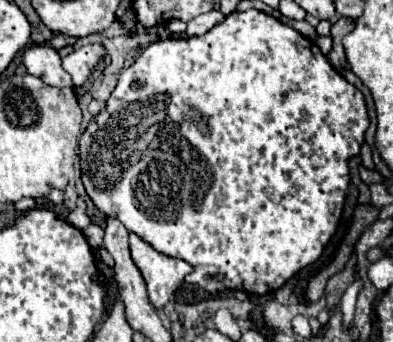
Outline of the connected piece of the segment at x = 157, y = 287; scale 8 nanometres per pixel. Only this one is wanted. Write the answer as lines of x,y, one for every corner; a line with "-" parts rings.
130,232
130,250
134,264
146,280
150,302
156,308
162,308
174,290
184,282
184,276
192,272
192,266
180,258
172,258
154,250
134,232

